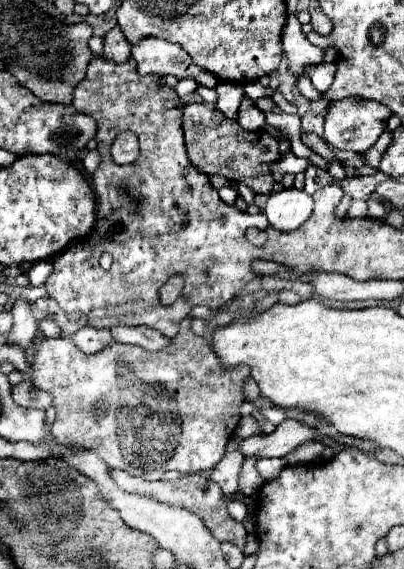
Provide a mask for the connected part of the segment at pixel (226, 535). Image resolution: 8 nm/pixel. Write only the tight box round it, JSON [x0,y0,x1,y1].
[109,468,247,546]

